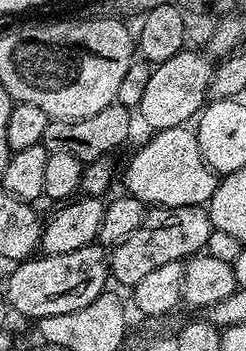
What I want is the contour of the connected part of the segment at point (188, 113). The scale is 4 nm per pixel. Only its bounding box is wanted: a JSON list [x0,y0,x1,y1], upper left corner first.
[139,50,214,130]

